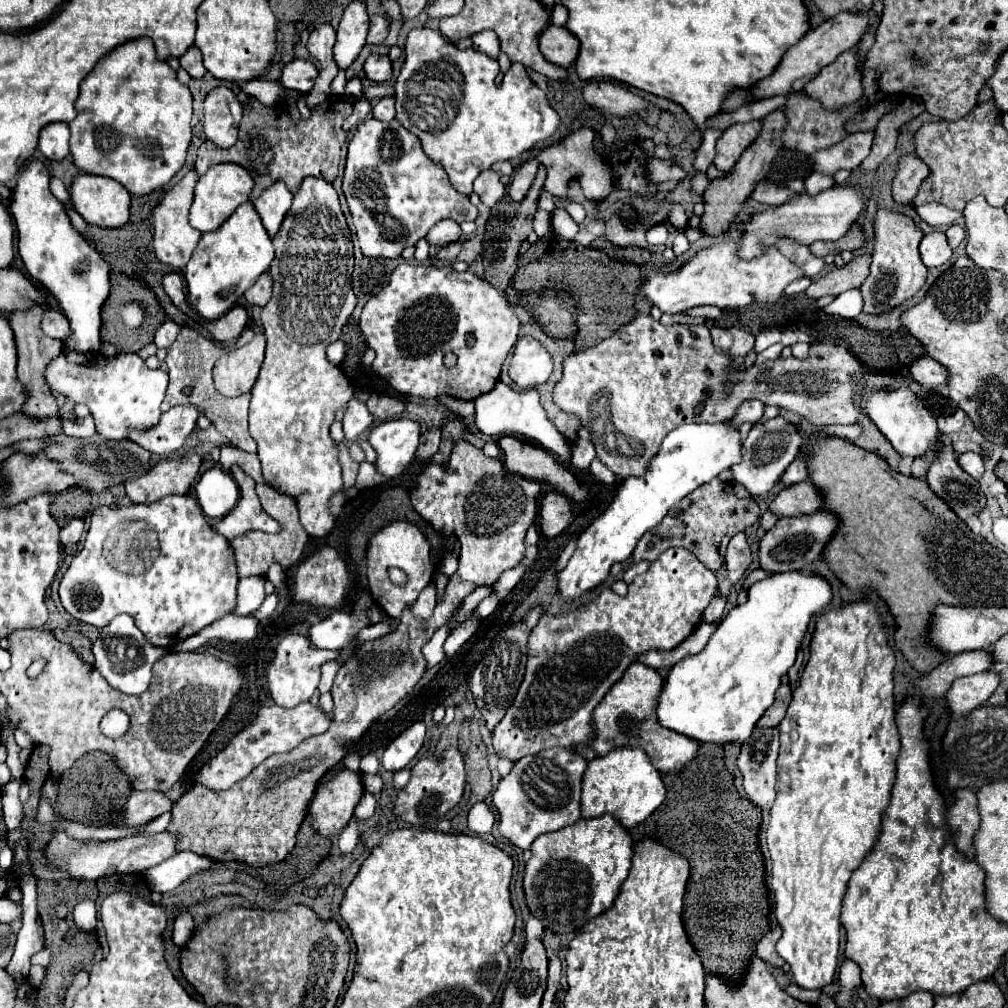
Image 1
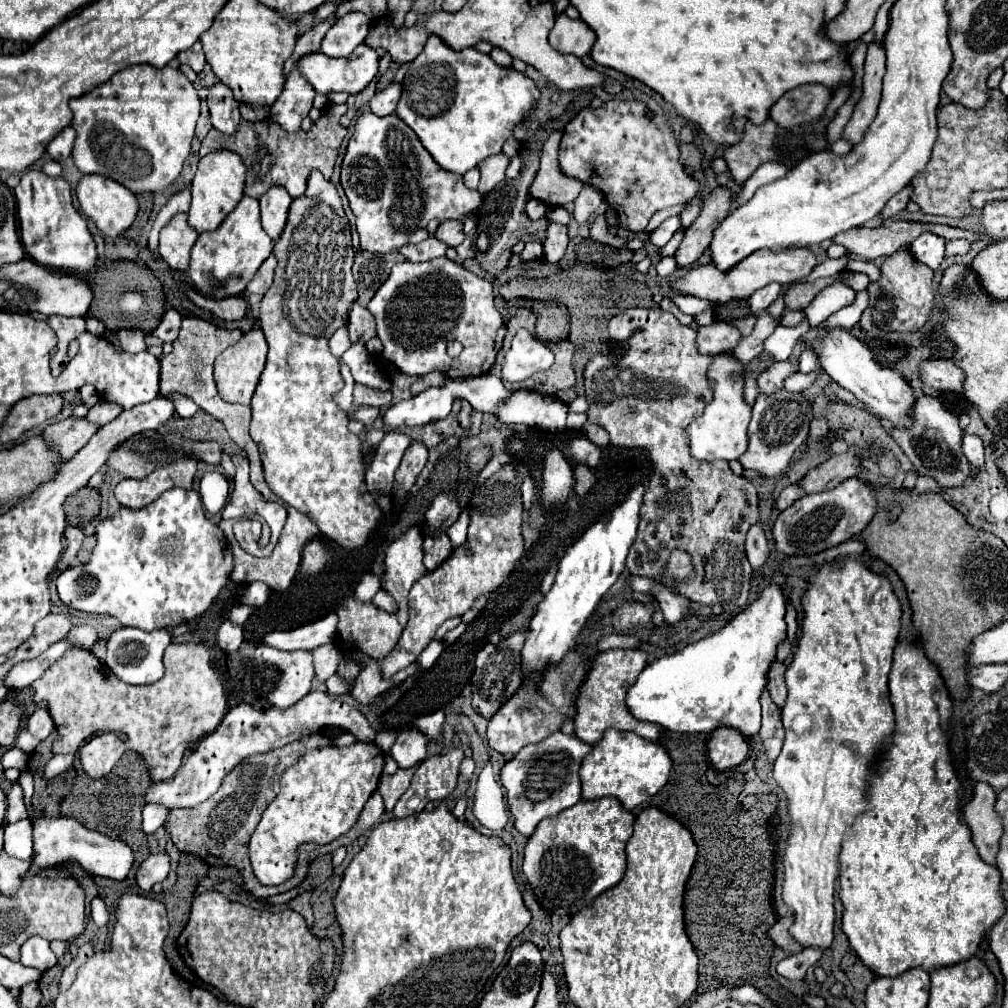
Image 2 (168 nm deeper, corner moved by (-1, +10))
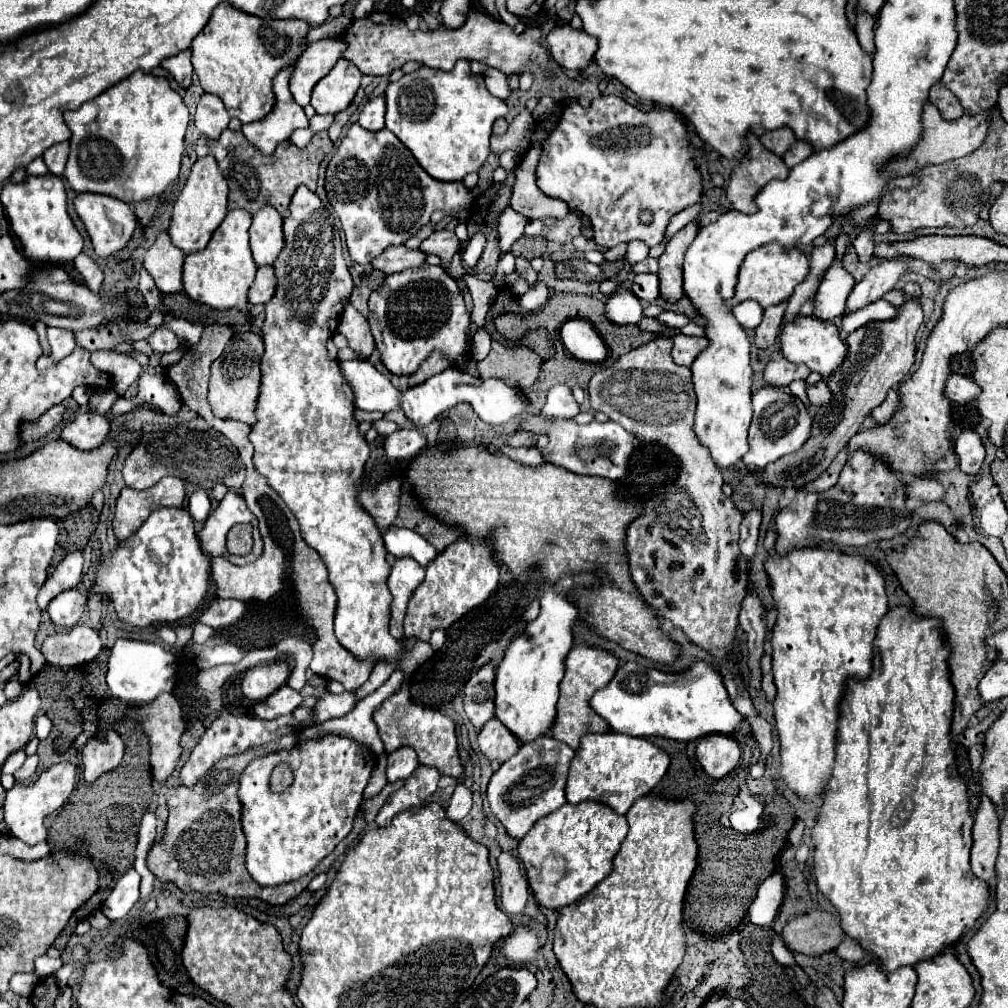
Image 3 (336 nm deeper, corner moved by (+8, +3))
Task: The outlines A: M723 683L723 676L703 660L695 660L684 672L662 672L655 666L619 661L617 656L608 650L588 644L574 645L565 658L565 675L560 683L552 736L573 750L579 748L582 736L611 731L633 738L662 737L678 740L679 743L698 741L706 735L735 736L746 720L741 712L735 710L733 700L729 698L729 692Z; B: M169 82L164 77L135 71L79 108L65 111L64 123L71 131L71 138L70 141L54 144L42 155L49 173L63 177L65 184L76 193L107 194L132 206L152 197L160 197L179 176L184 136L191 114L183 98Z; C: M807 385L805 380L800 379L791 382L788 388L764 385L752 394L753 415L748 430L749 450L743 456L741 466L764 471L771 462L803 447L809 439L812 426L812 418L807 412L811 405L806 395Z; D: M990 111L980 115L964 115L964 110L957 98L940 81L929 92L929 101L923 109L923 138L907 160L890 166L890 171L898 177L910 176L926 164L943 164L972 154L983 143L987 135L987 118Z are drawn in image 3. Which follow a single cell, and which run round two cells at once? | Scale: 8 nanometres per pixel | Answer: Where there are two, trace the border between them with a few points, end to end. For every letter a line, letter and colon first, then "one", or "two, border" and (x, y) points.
A: two, border (623, 662), (616, 669), (607, 685), (600, 688), (589, 701), (589, 705), (612, 730)
B: two, border (70, 141), (66, 159), (62, 176)
C: two, border (788, 388), (798, 397), (808, 407)
D: two, border (929, 101), (932, 101), (947, 119), (964, 115)

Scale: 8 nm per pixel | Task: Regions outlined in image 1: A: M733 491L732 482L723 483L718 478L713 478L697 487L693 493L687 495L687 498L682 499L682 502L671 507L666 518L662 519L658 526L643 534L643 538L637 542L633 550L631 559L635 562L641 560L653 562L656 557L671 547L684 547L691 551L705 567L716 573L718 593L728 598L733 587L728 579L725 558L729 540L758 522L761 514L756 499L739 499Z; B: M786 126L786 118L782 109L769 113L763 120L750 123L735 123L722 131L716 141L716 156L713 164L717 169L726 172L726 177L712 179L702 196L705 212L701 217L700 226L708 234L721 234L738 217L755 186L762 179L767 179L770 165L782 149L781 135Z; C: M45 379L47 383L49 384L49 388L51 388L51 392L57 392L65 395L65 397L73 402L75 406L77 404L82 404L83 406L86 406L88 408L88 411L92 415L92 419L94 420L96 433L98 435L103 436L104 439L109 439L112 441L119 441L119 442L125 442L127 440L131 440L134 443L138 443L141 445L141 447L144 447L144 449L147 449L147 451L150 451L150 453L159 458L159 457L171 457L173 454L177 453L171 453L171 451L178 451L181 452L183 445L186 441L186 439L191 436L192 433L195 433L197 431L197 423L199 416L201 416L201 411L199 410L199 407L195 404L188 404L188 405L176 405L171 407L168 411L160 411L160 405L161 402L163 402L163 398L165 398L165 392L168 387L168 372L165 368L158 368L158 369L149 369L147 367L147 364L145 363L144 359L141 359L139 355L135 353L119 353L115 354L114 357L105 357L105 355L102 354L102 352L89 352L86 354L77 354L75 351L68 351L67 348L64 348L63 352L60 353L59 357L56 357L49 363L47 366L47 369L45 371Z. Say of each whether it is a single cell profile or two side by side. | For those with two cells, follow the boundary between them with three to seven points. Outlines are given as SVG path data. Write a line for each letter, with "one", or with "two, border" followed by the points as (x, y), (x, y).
A: one
B: two, border (762, 120), (758, 134), (742, 151), (727, 175)
C: two, border (162, 412), (157, 424), (141, 431), (132, 429), (127, 435), (128, 439)

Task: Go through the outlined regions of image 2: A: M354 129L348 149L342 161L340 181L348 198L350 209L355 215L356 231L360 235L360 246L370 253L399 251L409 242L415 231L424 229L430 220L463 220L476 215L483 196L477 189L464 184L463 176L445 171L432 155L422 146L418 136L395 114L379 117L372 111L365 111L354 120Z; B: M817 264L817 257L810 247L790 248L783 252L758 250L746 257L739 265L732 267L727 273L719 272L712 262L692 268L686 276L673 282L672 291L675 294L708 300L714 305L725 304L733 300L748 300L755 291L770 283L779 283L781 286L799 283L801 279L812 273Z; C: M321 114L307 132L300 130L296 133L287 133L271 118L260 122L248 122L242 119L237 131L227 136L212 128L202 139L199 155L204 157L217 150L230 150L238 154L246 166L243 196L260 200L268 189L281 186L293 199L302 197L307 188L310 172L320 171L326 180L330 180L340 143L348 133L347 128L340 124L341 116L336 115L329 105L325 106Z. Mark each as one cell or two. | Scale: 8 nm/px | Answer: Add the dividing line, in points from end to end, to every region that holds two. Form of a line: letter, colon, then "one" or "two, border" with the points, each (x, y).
A: one
B: one
C: one

